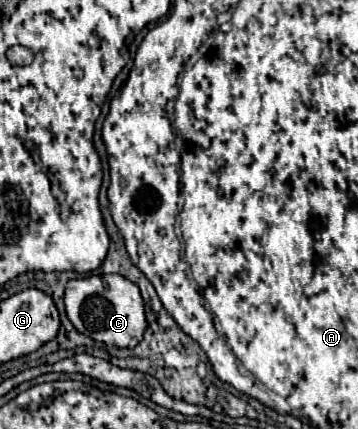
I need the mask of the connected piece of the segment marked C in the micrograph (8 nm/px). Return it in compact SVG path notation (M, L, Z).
M103 273L69 281L65 287L65 309L67 317L79 333L115 347L135 347L141 343L147 329L145 303L141 299L139 287L117 273Z

